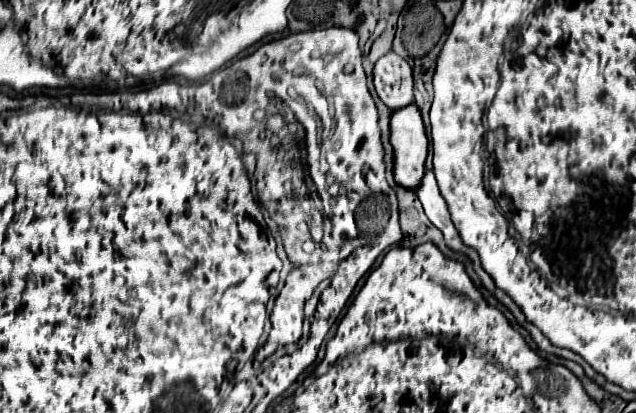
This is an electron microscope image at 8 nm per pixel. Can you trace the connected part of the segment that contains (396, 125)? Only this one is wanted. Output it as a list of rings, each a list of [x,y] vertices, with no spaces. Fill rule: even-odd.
[[[416,105],[394,109],[390,115],[390,145],[394,161],[394,181],[402,187],[414,189],[418,177],[424,173],[424,161],[428,153],[428,137]]]

